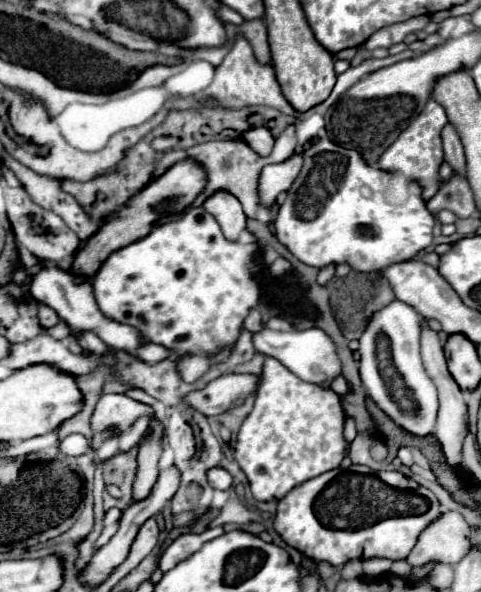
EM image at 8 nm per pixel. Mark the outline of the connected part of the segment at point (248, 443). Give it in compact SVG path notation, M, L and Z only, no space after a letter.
M266 358L256 404L238 432L234 454L250 482L254 498L280 500L302 482L338 468L348 452L344 418L346 412L338 394L308 384L276 358Z

